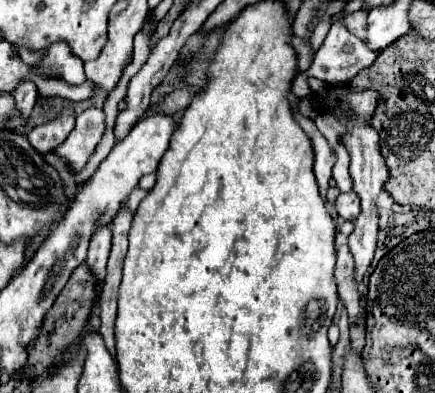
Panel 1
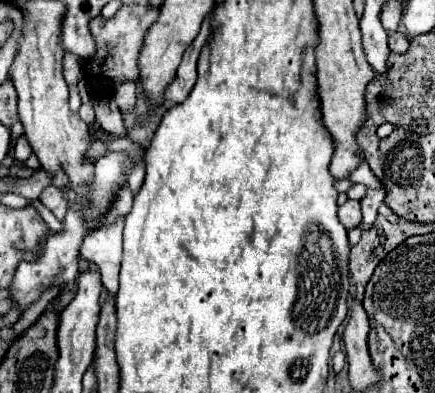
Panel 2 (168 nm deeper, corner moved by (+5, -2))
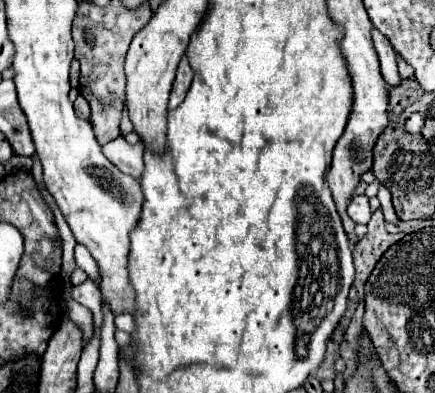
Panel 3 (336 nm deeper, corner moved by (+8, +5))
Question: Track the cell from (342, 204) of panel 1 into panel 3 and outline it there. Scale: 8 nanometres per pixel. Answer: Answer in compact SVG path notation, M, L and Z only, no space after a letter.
M366 195L354 197L348 205L348 215L354 223L364 223L366 225L370 221L370 215L372 215L370 205L368 205L368 197Z

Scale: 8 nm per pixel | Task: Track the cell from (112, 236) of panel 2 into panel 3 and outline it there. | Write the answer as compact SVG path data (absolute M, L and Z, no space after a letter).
M129 313L117 314L114 317L114 323L117 329L125 331L132 335L136 331L134 318Z

